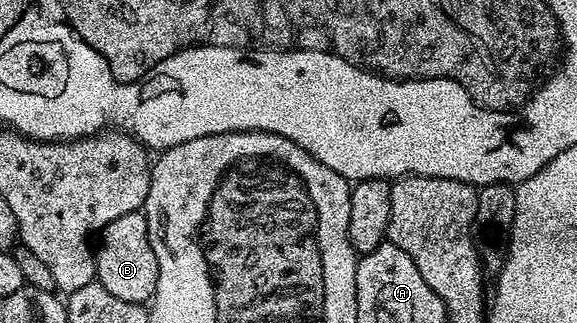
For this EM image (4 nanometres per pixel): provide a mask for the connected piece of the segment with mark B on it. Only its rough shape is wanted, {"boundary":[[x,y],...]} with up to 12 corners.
{"boundary":[[143,212],[122,215],[94,245],[96,280],[144,305],[158,259]]}

